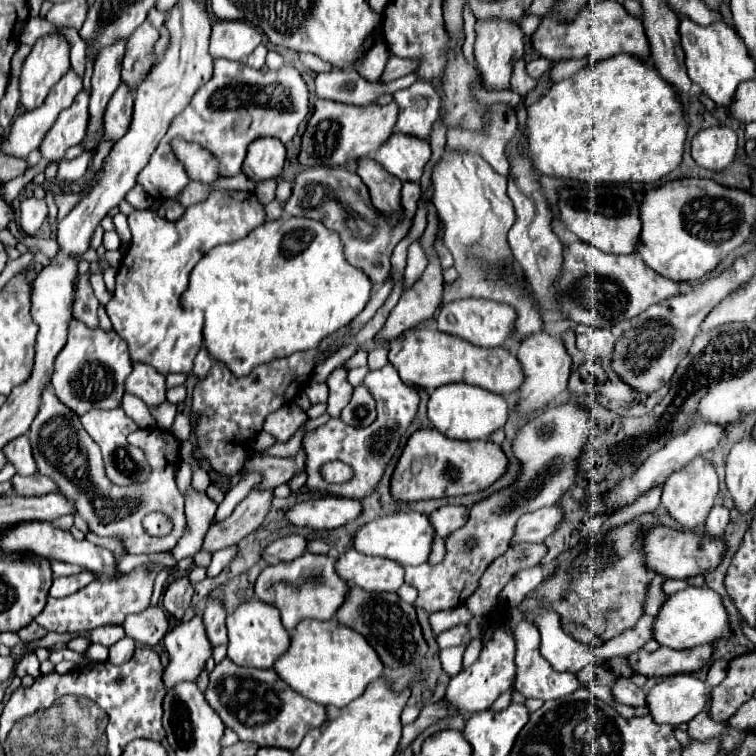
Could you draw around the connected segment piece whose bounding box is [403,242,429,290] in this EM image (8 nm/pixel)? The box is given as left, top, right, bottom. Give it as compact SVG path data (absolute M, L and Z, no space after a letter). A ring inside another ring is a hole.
M413 242L409 246L409 258L407 258L407 268L405 268L405 278L403 278L403 290L411 288L415 280L421 278L423 270L427 268L427 256L423 252L423 248L419 246L419 242Z

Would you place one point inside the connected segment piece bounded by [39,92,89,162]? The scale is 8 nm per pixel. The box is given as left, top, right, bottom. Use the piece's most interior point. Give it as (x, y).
(70, 128)

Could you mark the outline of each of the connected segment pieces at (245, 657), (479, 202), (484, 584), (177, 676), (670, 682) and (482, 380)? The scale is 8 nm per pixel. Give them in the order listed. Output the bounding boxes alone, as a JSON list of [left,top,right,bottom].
[[227,600,291,668],[431,148,541,342],[465,544,547,616],[163,618,213,690],[647,674,709,726],[389,328,523,396]]

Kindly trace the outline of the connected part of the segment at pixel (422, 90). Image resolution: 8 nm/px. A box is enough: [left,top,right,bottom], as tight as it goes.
[393,82,441,138]

